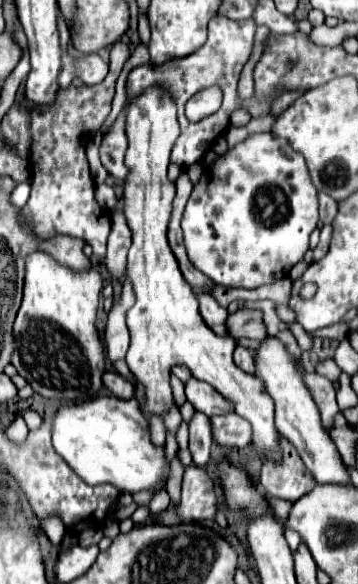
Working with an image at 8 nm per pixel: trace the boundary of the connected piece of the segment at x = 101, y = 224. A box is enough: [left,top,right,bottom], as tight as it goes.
[22,41,128,259]

